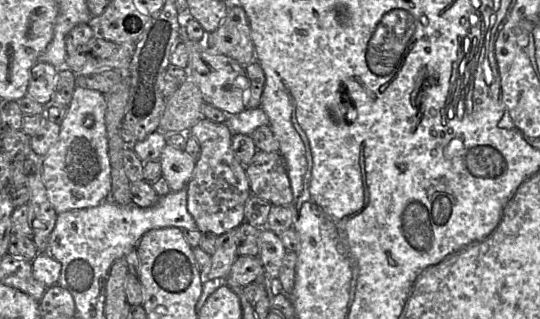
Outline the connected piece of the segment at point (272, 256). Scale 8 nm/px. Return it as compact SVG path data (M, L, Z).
M268 227L259 228L258 247L265 274L273 281L278 281L280 268L286 254L286 248L273 231Z

